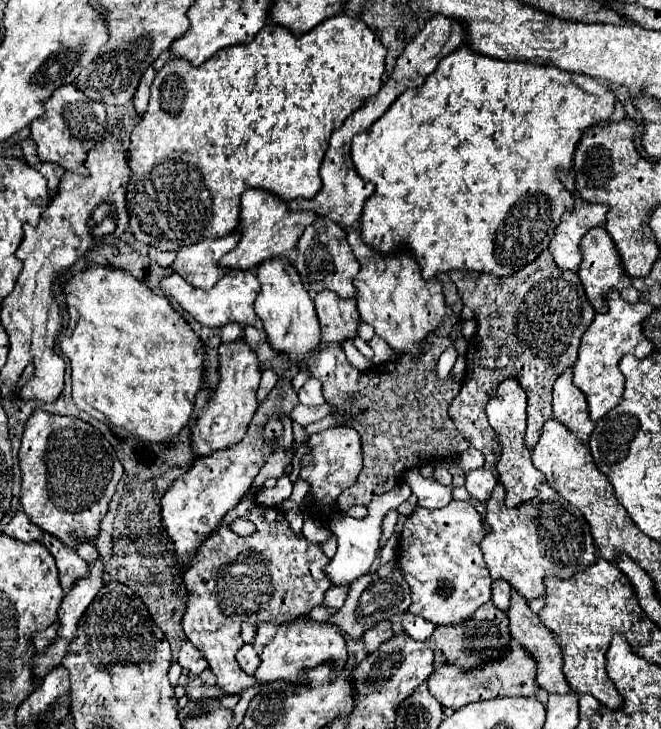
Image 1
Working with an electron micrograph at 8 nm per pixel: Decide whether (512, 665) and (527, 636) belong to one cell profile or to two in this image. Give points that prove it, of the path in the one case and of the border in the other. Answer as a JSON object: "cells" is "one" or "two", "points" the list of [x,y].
{"cells":"two","points":[[511,638],[514,638],[519,643],[519,646],[523,647],[526,653],[531,655],[532,659],[536,662],[536,681],[539,690]]}

